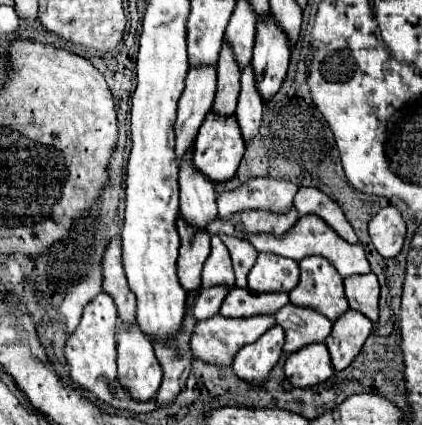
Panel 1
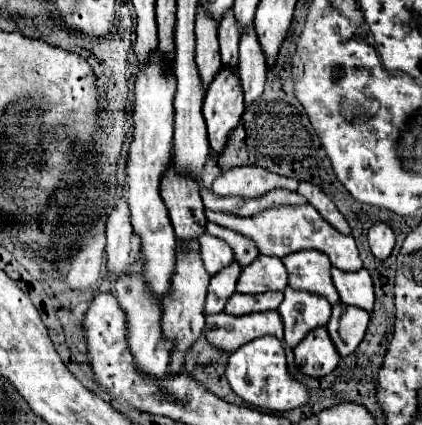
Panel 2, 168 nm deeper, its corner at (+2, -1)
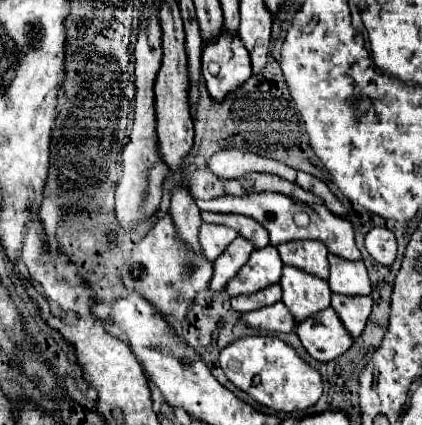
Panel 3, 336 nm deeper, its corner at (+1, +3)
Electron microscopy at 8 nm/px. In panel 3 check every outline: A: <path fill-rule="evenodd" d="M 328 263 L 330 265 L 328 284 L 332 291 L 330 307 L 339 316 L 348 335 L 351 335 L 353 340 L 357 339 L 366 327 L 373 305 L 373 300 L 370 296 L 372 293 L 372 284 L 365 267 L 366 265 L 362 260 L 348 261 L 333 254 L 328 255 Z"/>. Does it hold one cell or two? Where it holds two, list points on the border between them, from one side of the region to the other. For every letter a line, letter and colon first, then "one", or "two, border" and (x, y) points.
A: two, border (332, 294), (351, 295), (369, 296)

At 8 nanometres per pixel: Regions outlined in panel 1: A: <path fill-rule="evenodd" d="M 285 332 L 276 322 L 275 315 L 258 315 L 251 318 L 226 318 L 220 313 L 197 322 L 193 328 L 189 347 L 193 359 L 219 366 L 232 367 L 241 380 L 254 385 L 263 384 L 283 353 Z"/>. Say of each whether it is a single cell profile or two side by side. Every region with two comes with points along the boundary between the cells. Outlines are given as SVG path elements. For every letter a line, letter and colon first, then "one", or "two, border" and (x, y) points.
A: two, border (276, 322), (254, 341), (247, 343), (235, 355), (230, 364), (231, 366)

